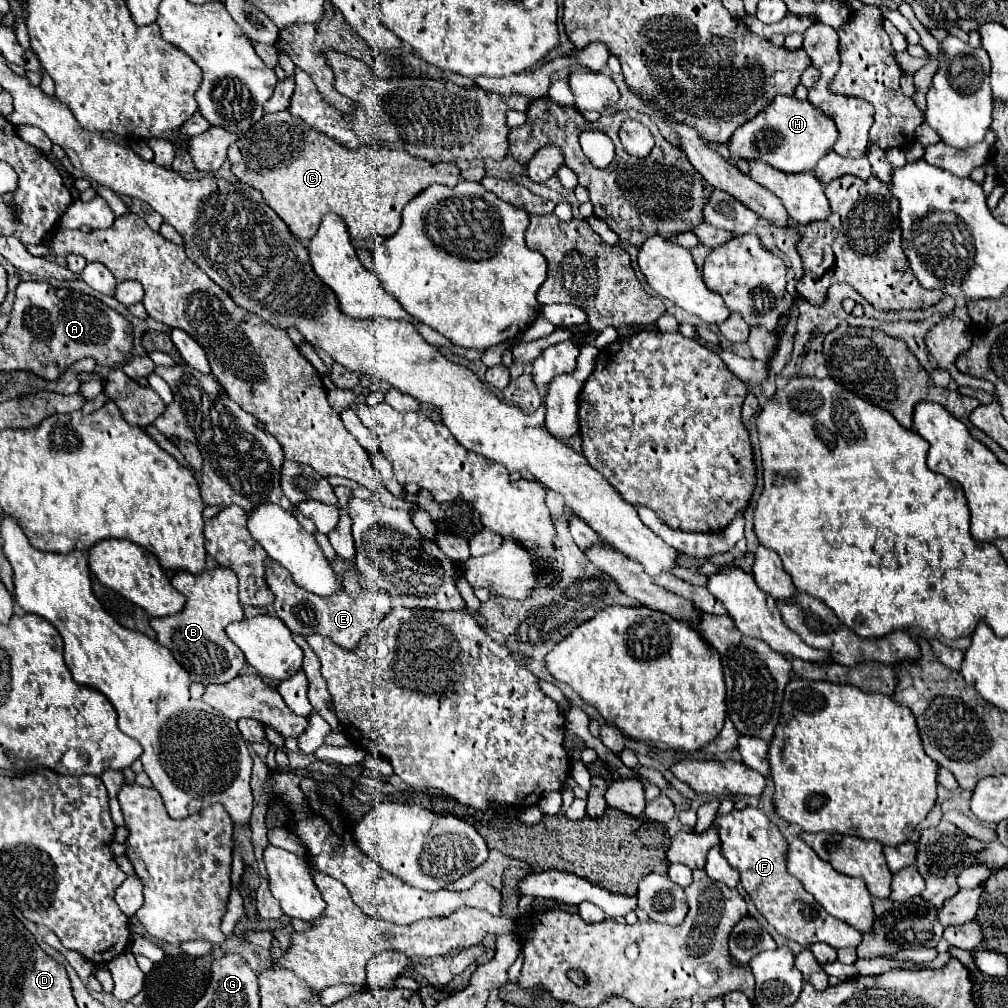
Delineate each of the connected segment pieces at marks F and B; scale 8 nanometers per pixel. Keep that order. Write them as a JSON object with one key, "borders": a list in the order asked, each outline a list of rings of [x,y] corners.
{"borders":[[[[746,806],[746,810],[732,810],[718,820],[718,834],[722,842],[722,854],[732,868],[740,872],[740,884],[750,894],[758,912],[772,924],[782,936],[798,942],[800,946],[810,946],[814,942],[826,942],[832,948],[856,948],[862,934],[830,916],[814,896],[804,890],[798,878],[786,870],[786,838],[782,832],[764,816],[762,810]]],[[[218,566],[214,570],[204,570],[202,574],[176,572],[172,586],[186,596],[186,606],[180,614],[150,620],[156,640],[170,648],[174,658],[190,674],[192,682],[200,682],[204,686],[230,682],[238,676],[238,670],[246,662],[242,650],[224,632],[230,622],[244,618],[242,606],[238,602],[238,582],[234,570]]]]}

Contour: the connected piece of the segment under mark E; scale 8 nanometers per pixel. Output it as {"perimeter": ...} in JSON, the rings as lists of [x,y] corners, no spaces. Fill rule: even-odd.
{"perimeter":[[[266,558],[264,580],[266,580],[266,586],[270,586],[270,590],[274,594],[272,608],[274,608],[276,616],[290,628],[292,634],[296,634],[296,636],[322,634],[322,636],[334,640],[338,646],[350,650],[358,644],[362,634],[368,634],[368,630],[374,630],[374,626],[378,626],[378,622],[392,610],[392,604],[390,604],[388,592],[378,590],[378,588],[362,588],[358,596],[350,596],[344,589],[343,580],[344,576],[350,572],[350,568],[354,568],[354,564],[348,560],[342,560],[342,558],[329,560],[329,562],[341,585],[338,594],[332,594],[332,596],[316,596],[312,592],[306,592],[306,590],[294,586],[288,570],[284,566],[276,564],[272,558]]]}

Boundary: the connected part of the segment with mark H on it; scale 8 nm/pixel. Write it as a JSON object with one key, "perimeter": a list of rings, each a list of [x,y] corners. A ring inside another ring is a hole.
{"perimeter":[[[774,98],[774,102],[758,114],[758,118],[752,118],[732,134],[728,150],[732,160],[758,160],[780,172],[806,172],[814,170],[818,160],[832,150],[836,138],[838,132],[834,122],[830,122],[830,118],[816,110],[808,100]]]}

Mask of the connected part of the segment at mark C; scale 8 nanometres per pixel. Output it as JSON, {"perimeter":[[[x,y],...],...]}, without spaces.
{"perimeter":[[[288,112],[264,114],[250,132],[230,146],[228,162],[232,174],[240,182],[256,188],[266,204],[286,222],[288,230],[302,242],[314,236],[322,216],[328,212],[344,220],[350,238],[388,238],[400,226],[402,208],[420,190],[430,184],[456,186],[460,176],[452,164],[416,162],[388,148],[362,146],[358,150],[346,150]]]}

